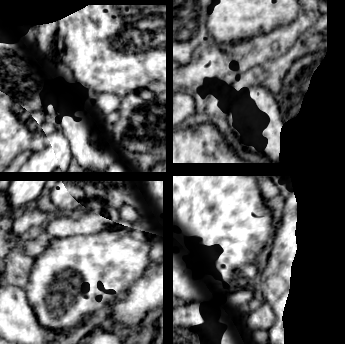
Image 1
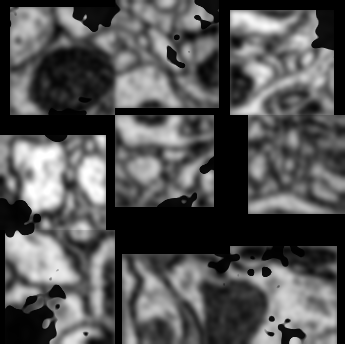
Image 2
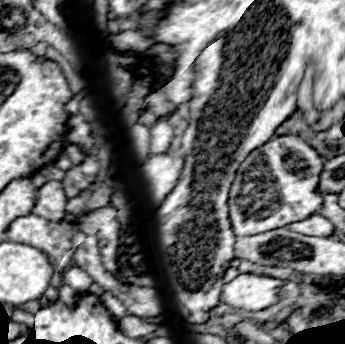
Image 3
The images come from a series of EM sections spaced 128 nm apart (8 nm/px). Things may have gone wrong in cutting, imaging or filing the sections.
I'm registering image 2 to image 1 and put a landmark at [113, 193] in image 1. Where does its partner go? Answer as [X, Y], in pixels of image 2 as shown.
[162, 141]

